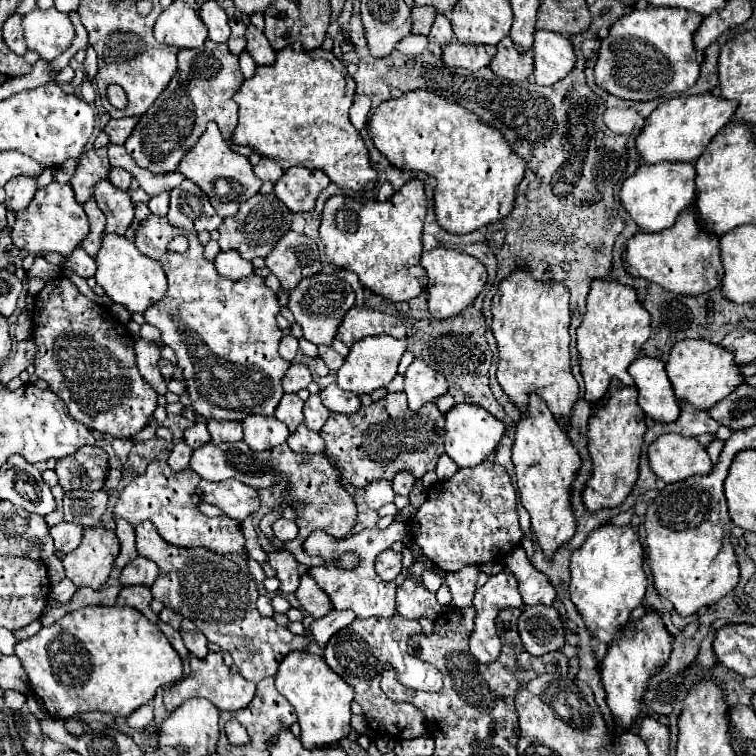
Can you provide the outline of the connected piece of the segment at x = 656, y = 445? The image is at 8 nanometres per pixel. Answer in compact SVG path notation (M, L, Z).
M666 433L648 447L652 473L664 483L676 483L692 475L708 475L712 471L706 449L696 439Z

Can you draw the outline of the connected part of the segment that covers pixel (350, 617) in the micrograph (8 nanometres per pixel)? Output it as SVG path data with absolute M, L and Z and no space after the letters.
M332 609L328 615L324 615L324 617L320 617L320 619L314 619L314 623L310 625L310 633L312 633L314 641L316 641L320 647L324 647L324 645L328 643L328 639L330 639L338 629L350 625L354 619L356 619L356 615L350 613L350 611L336 611L336 609Z

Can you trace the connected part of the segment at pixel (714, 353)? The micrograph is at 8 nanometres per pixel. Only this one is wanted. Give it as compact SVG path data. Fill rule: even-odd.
M704 339L678 341L670 351L666 373L672 383L676 399L690 403L698 411L708 411L712 405L728 397L732 389L742 383L740 367L734 363L734 355L722 345L712 345Z

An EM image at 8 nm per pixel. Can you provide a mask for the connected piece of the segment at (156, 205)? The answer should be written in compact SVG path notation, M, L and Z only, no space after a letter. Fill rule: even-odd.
M162 193L162 195L156 195L156 197L150 197L148 207L150 207L152 213L166 215L166 213L168 213L168 193Z

